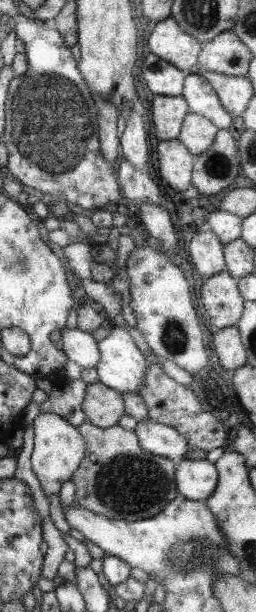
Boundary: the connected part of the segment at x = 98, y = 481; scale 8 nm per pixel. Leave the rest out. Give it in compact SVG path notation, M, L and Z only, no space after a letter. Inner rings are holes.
M88 419L77 425L77 429L88 443L88 451L81 464L78 465L77 471L71 477L76 486L76 505L109 518L133 522L157 516L176 499L179 491L177 490L174 462L171 459L160 457L158 454L142 449L135 430L124 429L119 424L102 428L94 425Z

